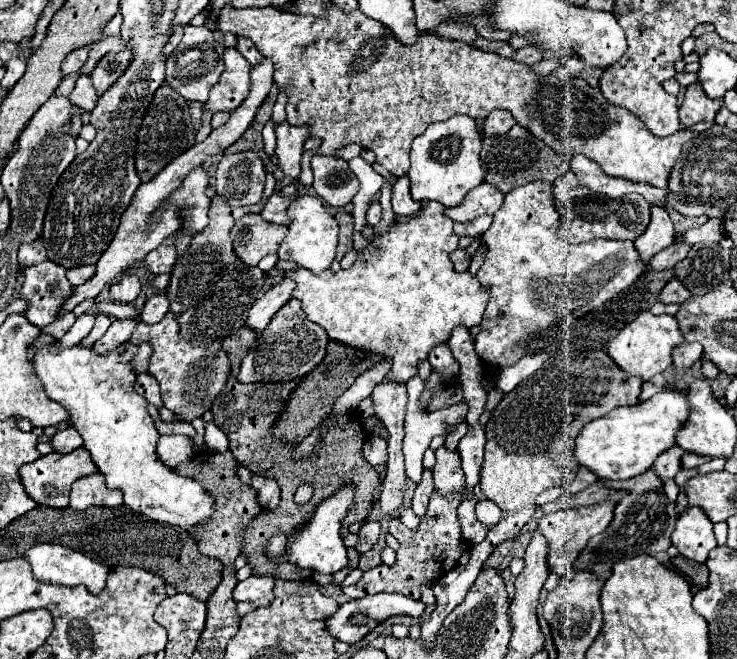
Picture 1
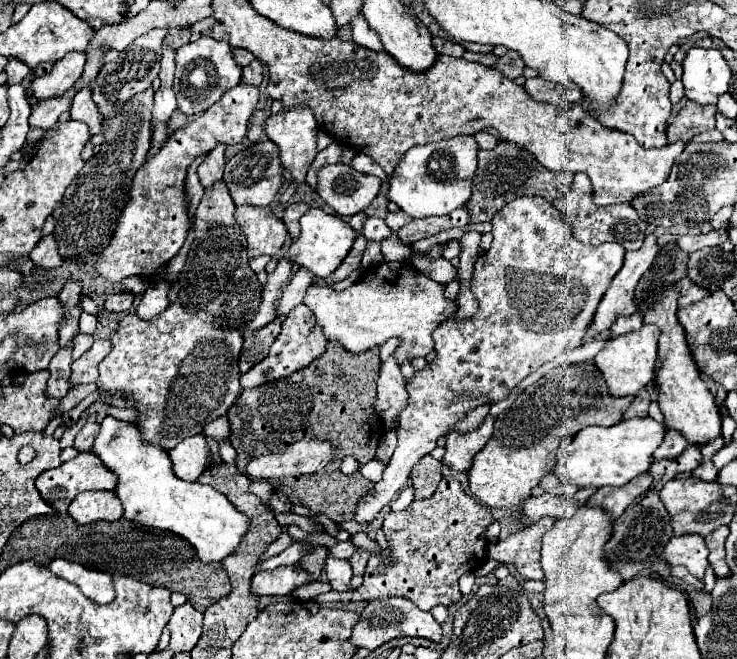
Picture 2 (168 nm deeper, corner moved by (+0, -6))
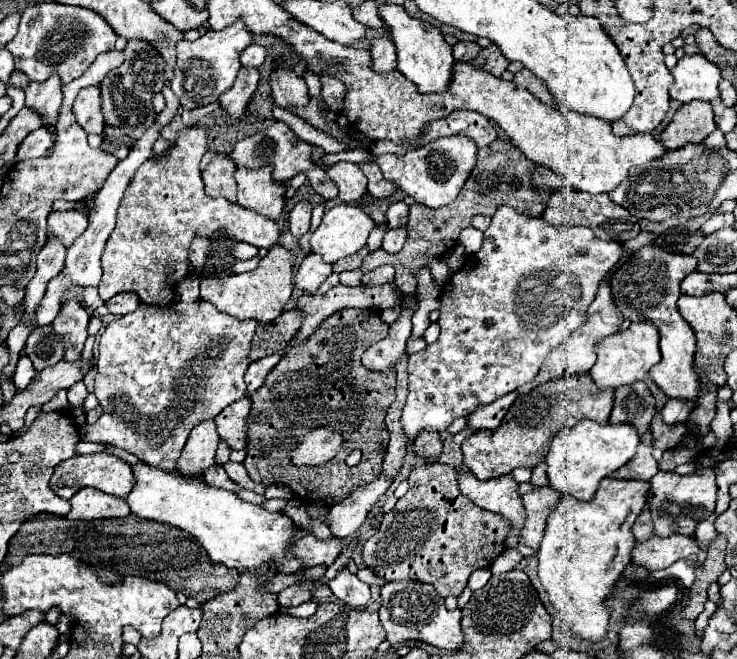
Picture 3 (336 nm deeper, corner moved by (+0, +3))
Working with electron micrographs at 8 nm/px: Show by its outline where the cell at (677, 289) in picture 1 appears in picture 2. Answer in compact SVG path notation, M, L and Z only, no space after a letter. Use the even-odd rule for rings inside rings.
M682 278L682 280L678 282L678 286L680 286L678 306L688 306L688 304L694 304L694 302L698 302L698 300L702 300L702 298L706 298L706 296L710 294L708 290L704 290L704 288L696 286L690 278Z

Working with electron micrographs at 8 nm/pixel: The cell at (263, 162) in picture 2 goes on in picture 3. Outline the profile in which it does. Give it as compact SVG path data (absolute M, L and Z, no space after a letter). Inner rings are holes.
M282 121L272 123L268 129L256 133L256 135L250 135L250 137L244 137L244 139L236 141L230 157L232 157L232 161L238 167L246 167L246 169L256 169L256 167L262 167L262 165L272 165L272 179L278 181L278 183L286 183L296 173L304 171L308 181L312 183L312 187L316 189L318 195L322 195L324 199L334 199L338 195L338 189L328 179L326 171L310 161L310 145L304 143L302 139L298 139L294 135L294 131L286 123L282 123Z

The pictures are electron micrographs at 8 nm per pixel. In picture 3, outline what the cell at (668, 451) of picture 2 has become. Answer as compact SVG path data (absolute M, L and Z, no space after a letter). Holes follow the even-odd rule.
M668 399L664 411L662 411L662 421L666 425L678 425L678 423L686 423L690 411L694 409L694 405L690 401L680 401L680 399Z

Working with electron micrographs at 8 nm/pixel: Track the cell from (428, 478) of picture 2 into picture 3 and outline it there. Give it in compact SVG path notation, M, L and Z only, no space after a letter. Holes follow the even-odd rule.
M422 433L420 437L416 437L414 445L412 445L414 453L426 461L426 463L434 463L440 453L442 453L442 441L440 441L440 435L438 433Z

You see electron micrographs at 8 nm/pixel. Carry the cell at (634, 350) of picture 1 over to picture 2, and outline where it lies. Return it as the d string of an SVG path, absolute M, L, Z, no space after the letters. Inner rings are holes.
M642 326L636 332L616 336L606 342L606 346L594 356L594 366L600 370L608 384L608 394L612 398L636 396L638 390L646 388L656 374L656 350L658 350L660 330L656 326Z

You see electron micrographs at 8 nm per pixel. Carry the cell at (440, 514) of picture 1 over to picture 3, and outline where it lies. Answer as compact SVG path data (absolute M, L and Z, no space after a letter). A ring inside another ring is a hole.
M420 465L410 471L408 483L408 493L398 499L376 533L364 543L364 563L384 581L424 581L434 585L442 597L458 597L470 573L490 567L502 553L508 523L460 493L454 465Z

